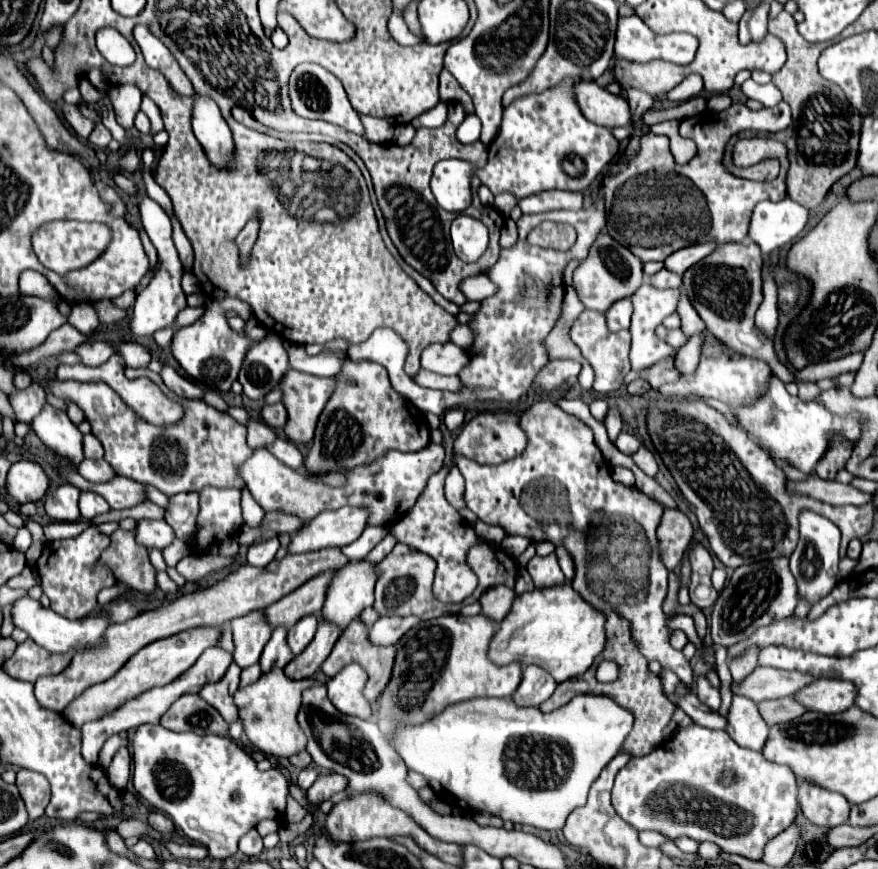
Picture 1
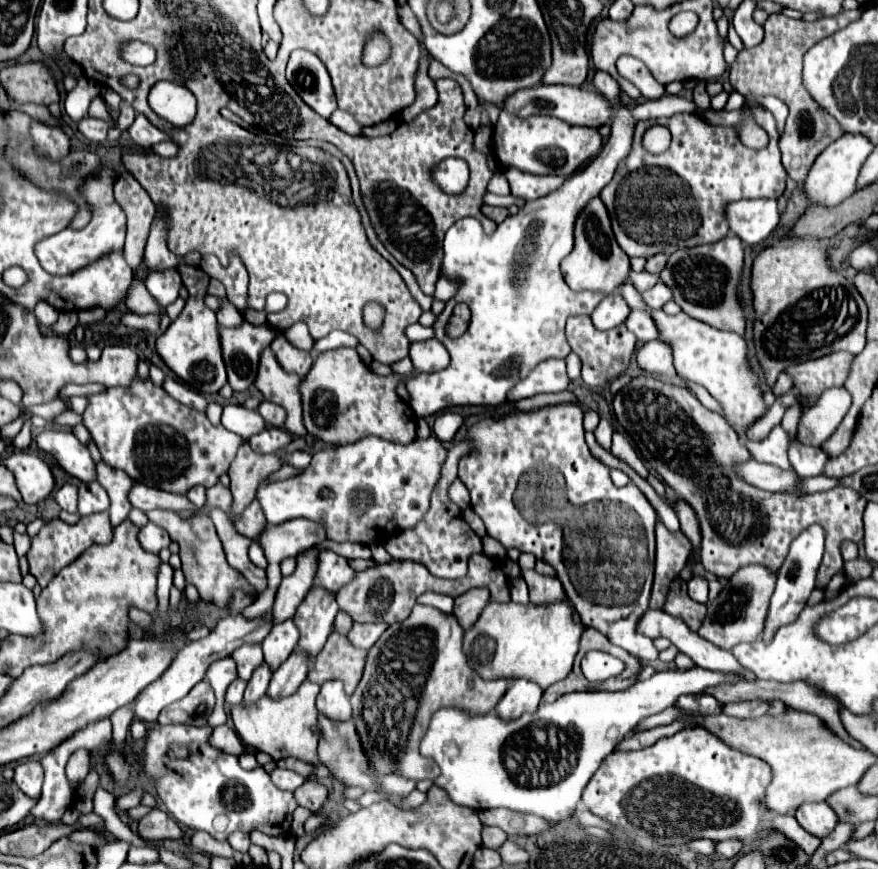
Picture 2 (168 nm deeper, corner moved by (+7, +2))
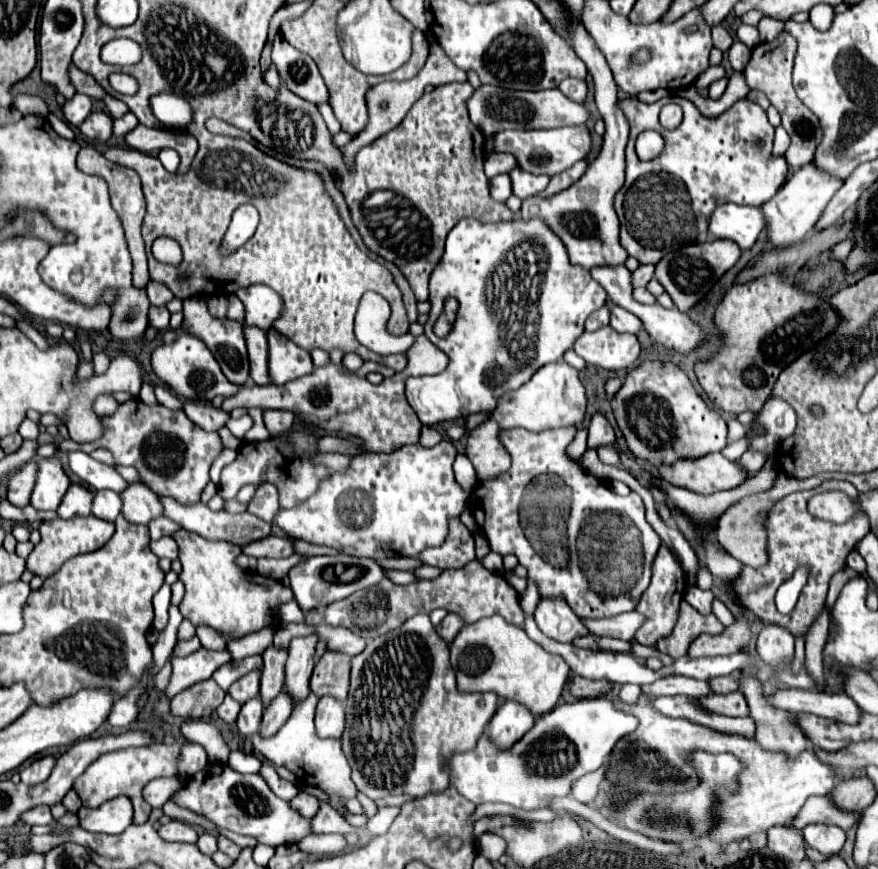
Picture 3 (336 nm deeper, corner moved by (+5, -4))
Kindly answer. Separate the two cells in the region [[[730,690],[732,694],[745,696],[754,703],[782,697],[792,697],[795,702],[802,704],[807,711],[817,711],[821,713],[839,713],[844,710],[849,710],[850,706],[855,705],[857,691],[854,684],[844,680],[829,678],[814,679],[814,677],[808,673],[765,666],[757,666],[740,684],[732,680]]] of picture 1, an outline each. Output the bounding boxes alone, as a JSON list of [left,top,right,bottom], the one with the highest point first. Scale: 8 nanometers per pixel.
[[730,666,814,703],[792,678,856,713]]

